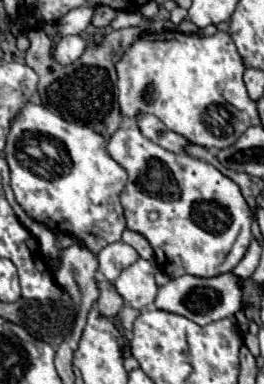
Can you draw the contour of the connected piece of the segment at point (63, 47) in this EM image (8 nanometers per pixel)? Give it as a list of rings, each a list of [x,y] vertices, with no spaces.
[[[62,36],[60,42],[56,44],[54,58],[64,66],[68,66],[70,62],[76,62],[82,56],[82,52],[86,50],[86,44],[88,42],[80,36]]]

